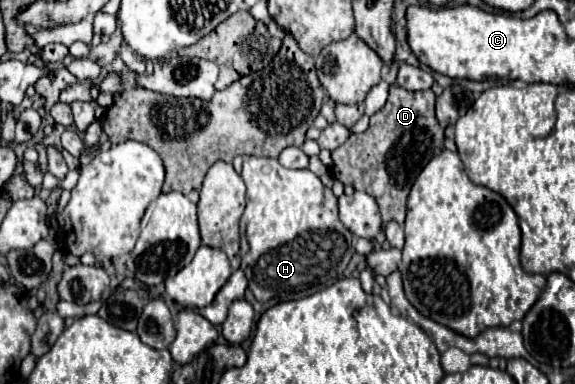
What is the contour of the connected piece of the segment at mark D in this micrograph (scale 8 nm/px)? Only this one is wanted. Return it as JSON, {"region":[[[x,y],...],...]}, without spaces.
{"region":[[[398,85],[390,87],[384,109],[370,117],[370,127],[332,151],[332,175],[342,185],[352,185],[356,191],[372,195],[380,207],[382,229],[390,221],[404,223],[406,199],[414,179],[426,163],[444,149],[444,129],[434,115],[436,95],[432,91],[404,91]]]}

